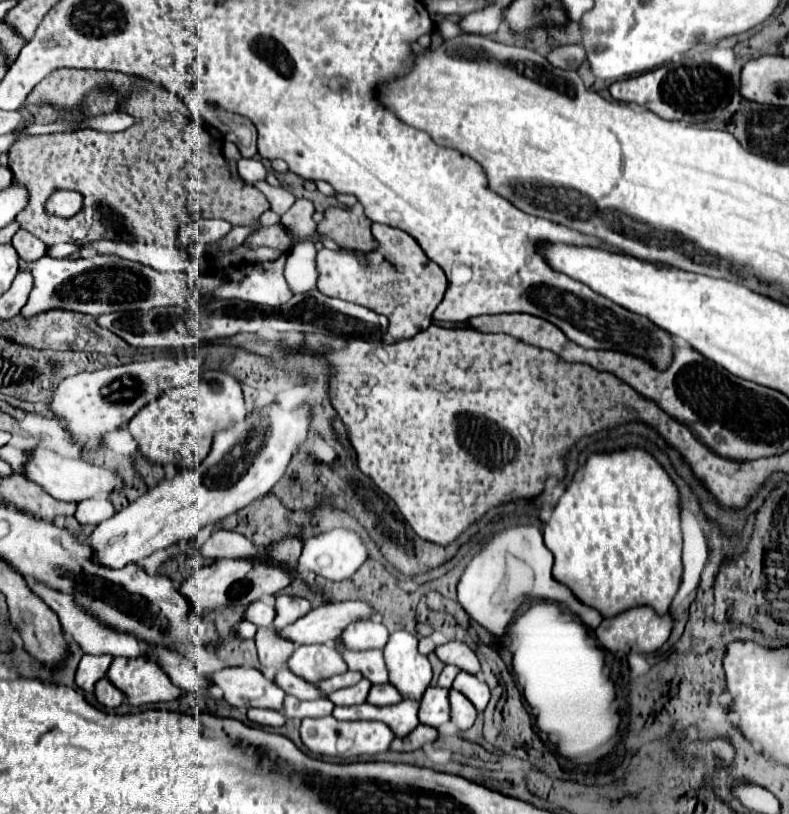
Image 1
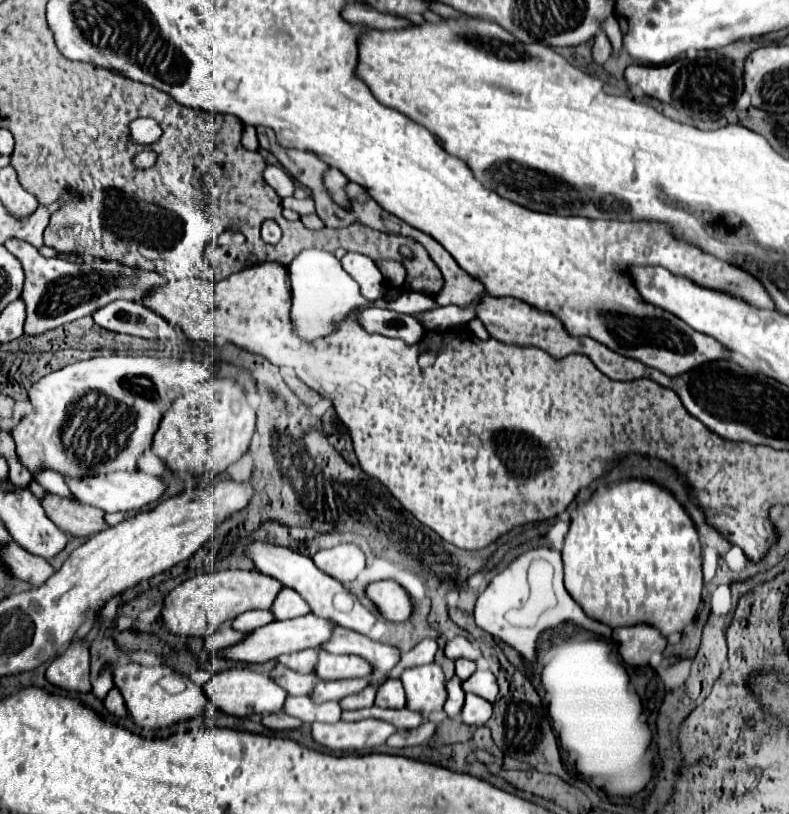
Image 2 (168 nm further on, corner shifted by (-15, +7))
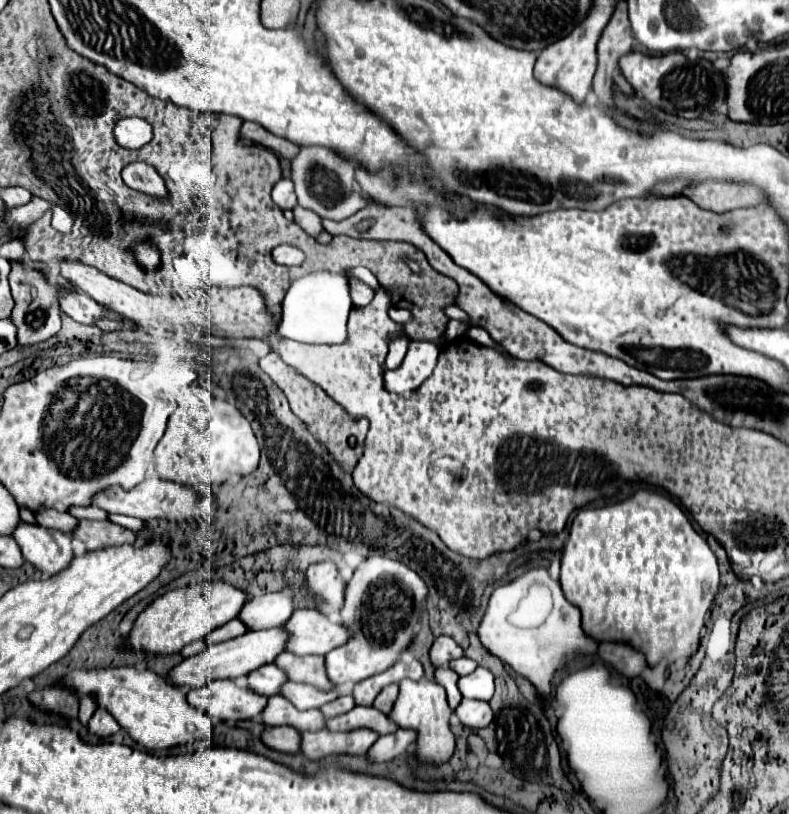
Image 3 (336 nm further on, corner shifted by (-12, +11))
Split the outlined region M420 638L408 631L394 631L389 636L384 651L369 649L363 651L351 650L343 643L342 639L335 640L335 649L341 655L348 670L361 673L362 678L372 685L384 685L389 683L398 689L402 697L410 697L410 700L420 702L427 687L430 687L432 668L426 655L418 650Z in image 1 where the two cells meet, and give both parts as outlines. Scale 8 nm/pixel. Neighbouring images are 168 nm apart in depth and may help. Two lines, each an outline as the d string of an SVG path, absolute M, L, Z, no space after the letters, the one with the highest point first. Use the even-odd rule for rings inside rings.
M394 631L384 647L384 661L387 666L388 683L398 689L402 697L420 702L427 687L430 687L432 668L426 655L418 650L420 638L408 631Z
M342 639L335 640L335 649L341 655L348 670L361 673L362 678L371 682L372 685L388 683L384 651L379 651L379 649L351 650L346 647Z

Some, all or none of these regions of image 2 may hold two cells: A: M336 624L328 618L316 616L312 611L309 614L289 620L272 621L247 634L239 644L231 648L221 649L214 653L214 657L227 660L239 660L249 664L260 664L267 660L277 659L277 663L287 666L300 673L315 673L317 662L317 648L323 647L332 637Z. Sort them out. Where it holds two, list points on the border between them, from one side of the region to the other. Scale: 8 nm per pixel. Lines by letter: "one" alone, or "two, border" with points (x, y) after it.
A: two, border (316, 649), (308, 647), (283, 653), (277, 659)

